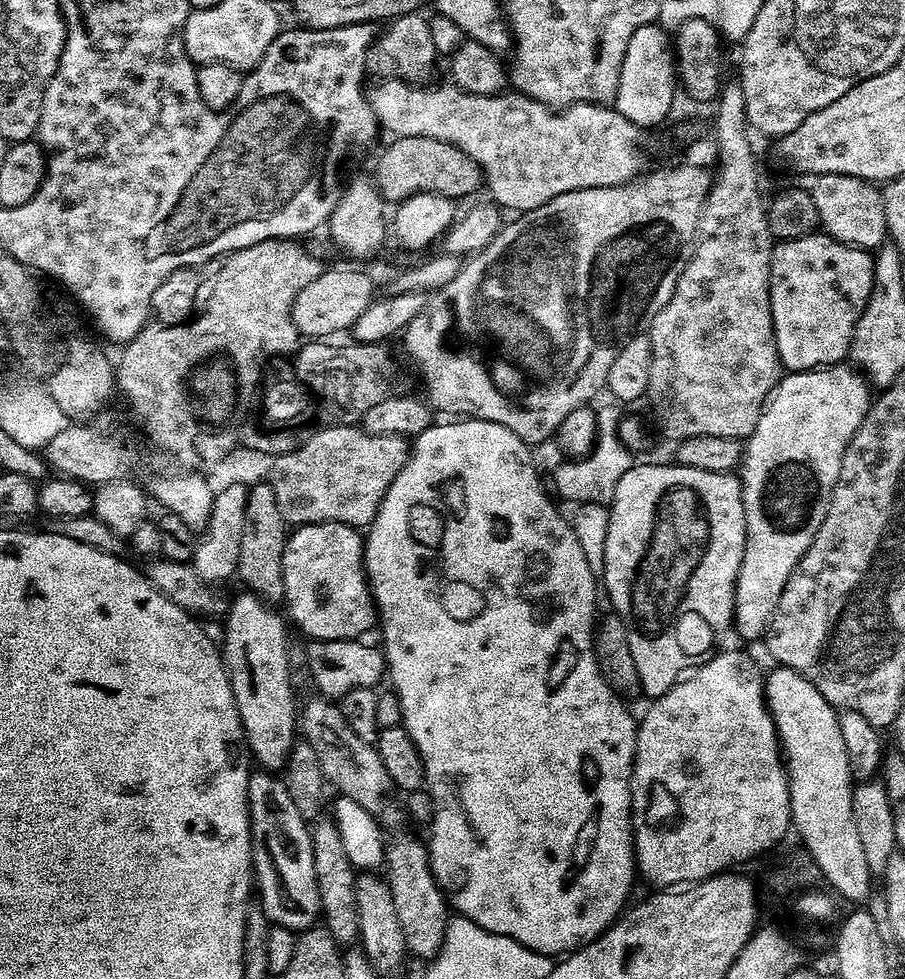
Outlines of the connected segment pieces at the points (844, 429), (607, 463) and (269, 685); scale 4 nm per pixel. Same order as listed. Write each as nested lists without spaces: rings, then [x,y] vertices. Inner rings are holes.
[[[841,362],[833,364],[827,368],[811,368],[808,372],[788,372],[781,375],[779,382],[770,390],[766,402],[760,411],[758,426],[752,431],[752,435],[747,437],[742,448],[742,463],[738,469],[740,477],[740,489],[742,490],[742,506],[744,507],[744,517],[746,518],[746,542],[744,543],[744,557],[742,566],[738,570],[736,579],[736,593],[734,594],[734,610],[732,619],[734,621],[734,632],[737,632],[744,640],[756,640],[765,635],[768,631],[768,622],[772,619],[774,610],[778,606],[778,598],[794,570],[794,566],[806,554],[810,542],[814,542],[814,534],[818,534],[818,526],[822,526],[822,518],[826,518],[826,510],[830,506],[830,494],[834,486],[838,483],[838,474],[842,470],[842,458],[846,454],[846,446],[850,438],[858,430],[858,426],[864,421],[864,416],[870,407],[870,385],[863,375],[855,367]]]
[[[616,408],[599,409],[596,415],[596,440],[588,455],[577,459],[569,466],[568,472],[563,470],[555,473],[556,492],[564,500],[573,500],[573,505],[584,503],[600,503],[611,505],[614,490],[618,490],[618,482],[622,482],[622,474],[630,470],[634,463],[634,456],[619,436],[619,426],[622,412]]]
[[[259,595],[240,596],[229,603],[224,623],[224,644],[222,640],[222,655],[224,666],[228,670],[228,681],[232,683],[232,693],[238,706],[240,721],[244,727],[244,738],[249,753],[254,757],[261,769],[280,770],[288,762],[293,744],[298,740],[298,700],[292,697],[292,669],[288,667],[288,645],[290,635],[284,629],[280,616],[271,612],[269,605]]]

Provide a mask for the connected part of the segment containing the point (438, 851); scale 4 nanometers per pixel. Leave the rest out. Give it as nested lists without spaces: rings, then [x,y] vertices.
[[[456,418],[453,421],[453,424],[433,423],[432,427],[426,429],[424,433],[411,441],[410,455],[406,466],[402,466],[398,478],[394,478],[394,482],[390,482],[390,490],[386,490],[386,494],[378,506],[378,514],[368,525],[366,535],[363,537],[364,573],[368,576],[368,586],[372,589],[372,598],[376,602],[379,627],[381,629],[384,627],[382,651],[386,665],[386,676],[389,681],[392,679],[393,685],[391,684],[391,687],[402,706],[402,718],[404,719],[402,726],[416,744],[418,754],[424,763],[426,787],[434,798],[436,813],[430,825],[432,840],[427,841],[428,856],[432,860],[434,878],[440,884],[440,889],[444,891],[444,899],[459,915],[465,916],[468,920],[473,920],[478,926],[490,930],[494,934],[514,938],[522,946],[526,946],[543,956],[560,958],[565,954],[575,952],[577,948],[583,948],[585,944],[590,944],[593,940],[599,940],[600,935],[611,924],[615,924],[621,913],[625,911],[626,905],[629,903],[628,895],[632,892],[632,883],[638,880],[636,839],[632,836],[632,763],[636,757],[638,720],[635,715],[632,717],[628,713],[628,708],[624,705],[627,703],[608,685],[606,678],[602,678],[602,674],[598,670],[598,662],[592,649],[594,625],[598,620],[595,604],[598,580],[591,573],[590,563],[586,562],[586,557],[582,554],[582,548],[578,544],[578,538],[575,537],[569,517],[567,515],[563,516],[552,505],[553,497],[551,495],[548,497],[544,493],[543,482],[545,481],[540,474],[535,472],[534,462],[532,461],[533,449],[525,444],[522,438],[518,438],[518,434],[506,430],[506,426],[502,426],[498,422],[475,418]]]

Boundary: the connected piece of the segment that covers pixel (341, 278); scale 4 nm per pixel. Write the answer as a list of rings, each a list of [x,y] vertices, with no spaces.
[[[325,267],[322,275],[314,278],[314,282],[310,282],[310,286],[306,286],[302,294],[294,298],[294,326],[304,338],[332,338],[335,332],[347,333],[352,324],[358,322],[358,314],[362,314],[373,299],[372,280],[366,273],[356,268]]]

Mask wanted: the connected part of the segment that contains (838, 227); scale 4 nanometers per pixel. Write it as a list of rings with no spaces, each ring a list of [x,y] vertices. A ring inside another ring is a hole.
[[[822,174],[811,181],[814,206],[818,206],[820,228],[838,242],[855,248],[875,250],[885,243],[888,223],[883,191],[873,181],[854,178],[850,174]]]

